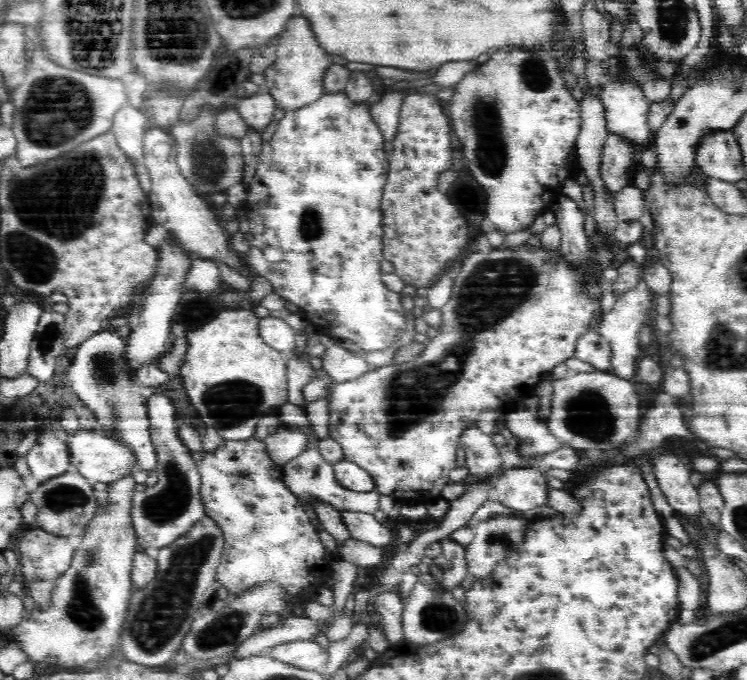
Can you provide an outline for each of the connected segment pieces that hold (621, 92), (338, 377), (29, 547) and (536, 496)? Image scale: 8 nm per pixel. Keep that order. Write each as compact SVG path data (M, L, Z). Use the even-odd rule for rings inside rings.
M609 80L599 94L604 107L604 131L607 138L641 146L648 141L645 116L649 108L640 88Z
M337 344L326 348L321 363L336 383L352 380L372 368L364 361L363 355L352 353Z
M34 528L18 542L19 566L26 583L33 579L54 579L72 560L73 549L66 537Z
M522 464L504 469L494 484L498 501L516 514L522 514L546 503L547 479L540 470Z

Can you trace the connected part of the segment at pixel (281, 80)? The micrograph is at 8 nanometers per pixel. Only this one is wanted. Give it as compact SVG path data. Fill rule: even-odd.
M302 12L295 13L279 35L279 47L276 61L262 73L265 78L263 88L277 102L277 108L292 110L300 108L313 100L318 100L324 93L326 69L333 63L332 54L320 45L319 39L311 25L311 20Z

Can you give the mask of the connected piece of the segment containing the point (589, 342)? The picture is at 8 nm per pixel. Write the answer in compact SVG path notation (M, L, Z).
M599 333L580 338L576 345L575 357L591 364L596 371L609 371L611 367L611 346Z

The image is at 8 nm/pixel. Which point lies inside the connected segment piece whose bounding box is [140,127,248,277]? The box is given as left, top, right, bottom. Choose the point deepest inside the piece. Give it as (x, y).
(173, 202)

